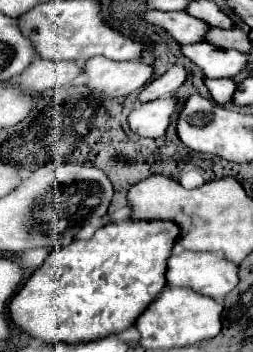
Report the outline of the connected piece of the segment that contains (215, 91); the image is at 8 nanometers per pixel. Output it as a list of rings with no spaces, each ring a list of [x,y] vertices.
[[[204,79],[204,85],[208,87],[212,99],[218,105],[230,103],[230,95],[234,93],[234,87],[236,87],[236,83],[232,79]]]

